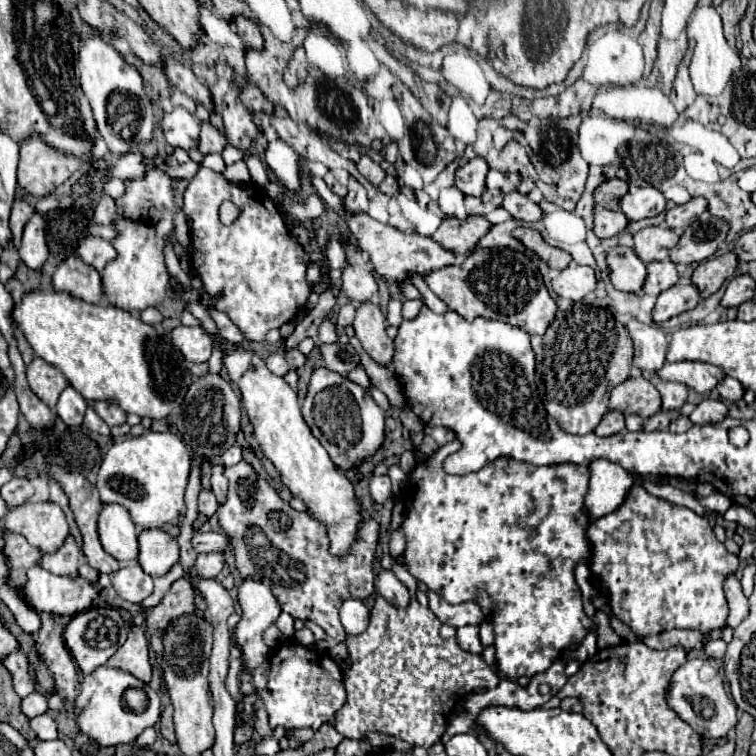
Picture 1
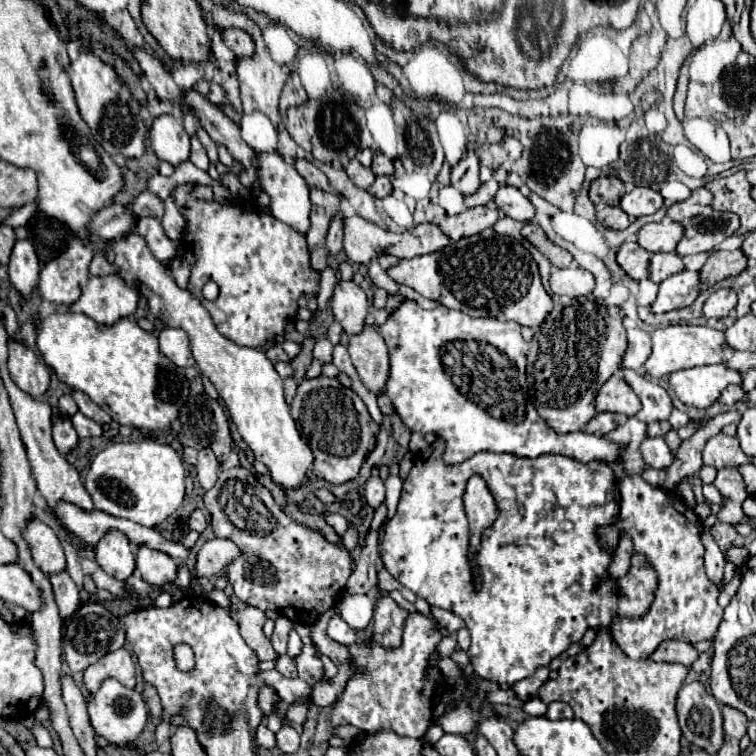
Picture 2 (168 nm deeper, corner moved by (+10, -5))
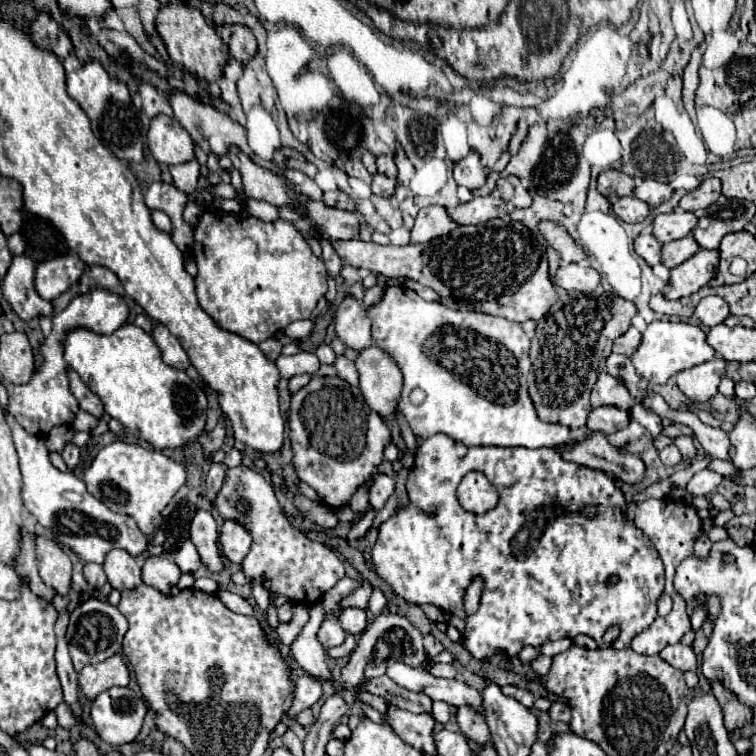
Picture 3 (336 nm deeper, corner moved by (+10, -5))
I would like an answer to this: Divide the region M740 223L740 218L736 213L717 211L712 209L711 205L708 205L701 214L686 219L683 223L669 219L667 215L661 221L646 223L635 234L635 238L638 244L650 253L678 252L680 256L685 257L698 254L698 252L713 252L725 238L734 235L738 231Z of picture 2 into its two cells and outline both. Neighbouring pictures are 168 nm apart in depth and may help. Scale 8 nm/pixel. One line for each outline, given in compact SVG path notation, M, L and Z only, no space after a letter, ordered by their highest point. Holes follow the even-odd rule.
M708 205L701 214L683 222L684 236L675 252L683 257L698 254L698 252L711 253L725 238L738 231L740 223L740 218L736 213L717 211Z
M667 215L661 221L646 223L635 234L636 241L650 253L675 252L684 236L685 225L669 219Z

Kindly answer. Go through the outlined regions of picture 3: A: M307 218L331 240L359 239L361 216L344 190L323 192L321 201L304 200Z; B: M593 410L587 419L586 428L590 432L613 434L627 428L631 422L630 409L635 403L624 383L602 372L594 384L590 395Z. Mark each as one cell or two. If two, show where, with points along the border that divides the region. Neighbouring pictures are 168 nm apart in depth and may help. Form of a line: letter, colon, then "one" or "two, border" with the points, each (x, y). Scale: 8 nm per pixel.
A: two, border (321, 201), (328, 207), (355, 211)
B: two, border (593, 408), (615, 405), (628, 412)

